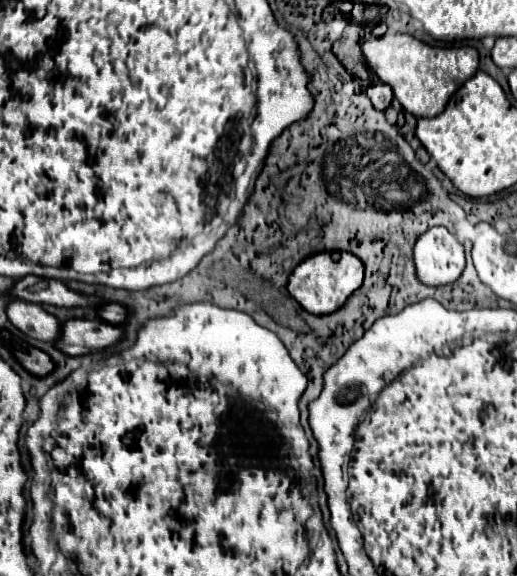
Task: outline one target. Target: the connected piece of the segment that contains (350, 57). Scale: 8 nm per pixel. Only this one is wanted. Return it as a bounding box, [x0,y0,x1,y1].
[333,25,367,73]

